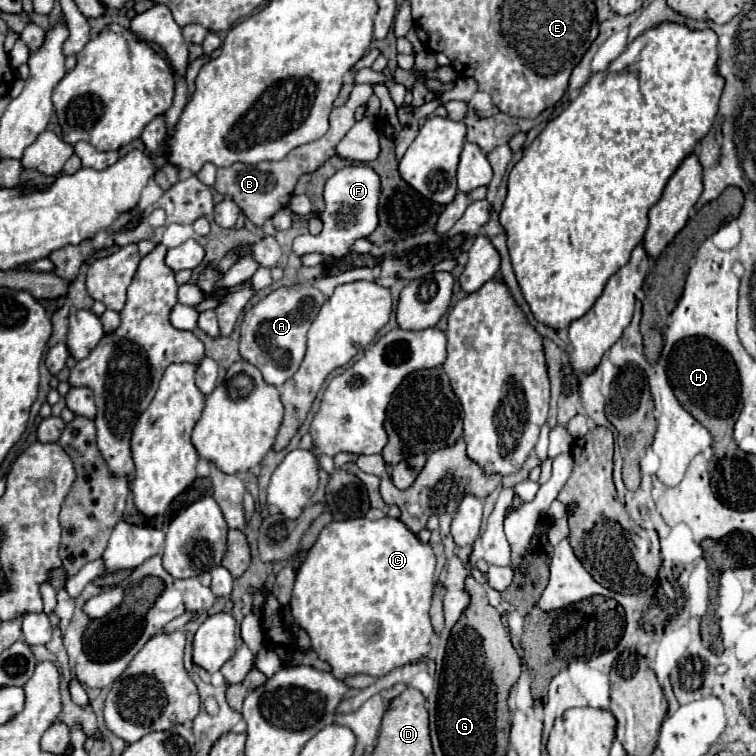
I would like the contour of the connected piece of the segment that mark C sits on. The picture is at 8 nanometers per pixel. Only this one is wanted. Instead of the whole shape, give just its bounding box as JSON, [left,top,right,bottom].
[291,518,437,680]

